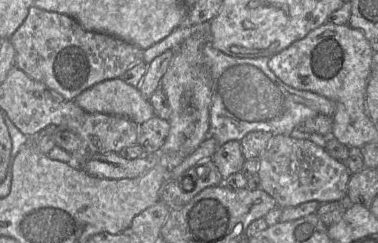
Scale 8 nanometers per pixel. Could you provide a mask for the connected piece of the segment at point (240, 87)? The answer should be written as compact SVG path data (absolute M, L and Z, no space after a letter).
M210 22L179 26L166 38L145 49L143 60L149 65L157 56L170 49L177 49L193 34L201 34L205 39L203 53L211 87L209 136L213 137L219 146L228 141L240 141L250 132L262 131L273 135L287 135L295 139L306 139L325 149L327 137L316 133L306 133L297 127L305 120L318 115L333 117L336 104L317 93L298 90L284 84L269 69L269 58L267 57L231 57L215 49L212 46Z

